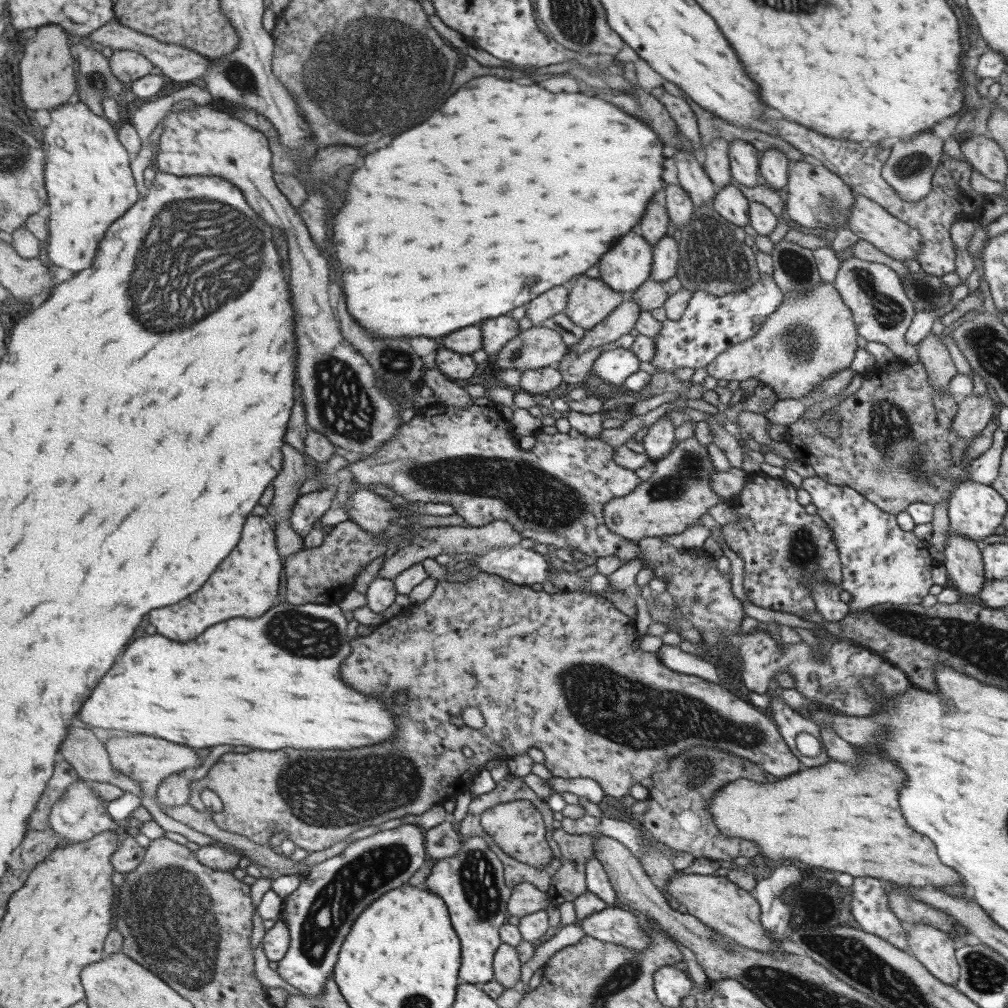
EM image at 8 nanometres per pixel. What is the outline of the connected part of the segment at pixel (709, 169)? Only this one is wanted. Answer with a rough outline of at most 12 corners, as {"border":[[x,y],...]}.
{"border":[[713,139],[702,149],[702,169],[717,189],[732,179],[727,142]]}

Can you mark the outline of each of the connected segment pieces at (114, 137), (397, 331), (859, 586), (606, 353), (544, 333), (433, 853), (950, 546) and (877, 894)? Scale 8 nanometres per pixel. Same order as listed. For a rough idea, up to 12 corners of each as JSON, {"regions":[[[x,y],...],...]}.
{"regions":[[[51,112],[48,256],[77,274],[139,200],[117,128]],[[497,76],[369,154],[349,312],[447,336],[597,264],[661,142]],[[805,477],[848,610],[919,605],[936,562],[854,489]],[[629,349],[604,350],[592,362],[592,373],[619,385],[639,360]],[[538,325],[492,359],[501,369],[555,366],[567,346]],[[456,824],[427,832],[429,858],[455,856],[462,847]],[[949,529],[949,584],[975,596],[986,581],[980,544]],[[852,878],[850,913],[863,932],[907,950],[883,882]]]}

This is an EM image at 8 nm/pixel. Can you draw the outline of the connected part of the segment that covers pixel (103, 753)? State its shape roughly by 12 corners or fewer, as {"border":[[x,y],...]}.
{"border":[[69,728],[61,759],[85,782],[115,783],[142,798],[139,782],[115,770],[87,728]]}

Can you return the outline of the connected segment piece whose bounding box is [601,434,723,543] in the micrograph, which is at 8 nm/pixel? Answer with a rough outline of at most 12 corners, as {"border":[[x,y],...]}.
{"border":[[693,434],[603,504],[627,542],[683,532],[723,502]]}

